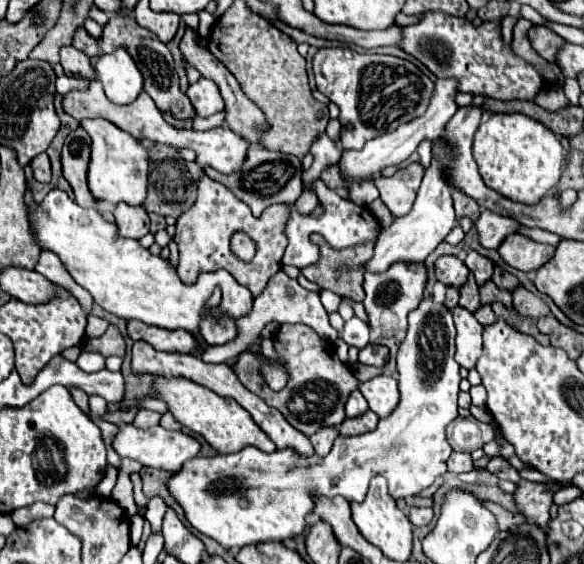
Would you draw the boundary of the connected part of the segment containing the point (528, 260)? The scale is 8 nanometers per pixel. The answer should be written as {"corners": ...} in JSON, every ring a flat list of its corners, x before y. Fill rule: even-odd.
{"corners":[[511,233,503,239,503,243,499,245,497,251,499,251,501,259,515,269,537,271,541,265,545,265,545,261,549,261,549,257,553,253,553,245,535,243,529,237]]}

